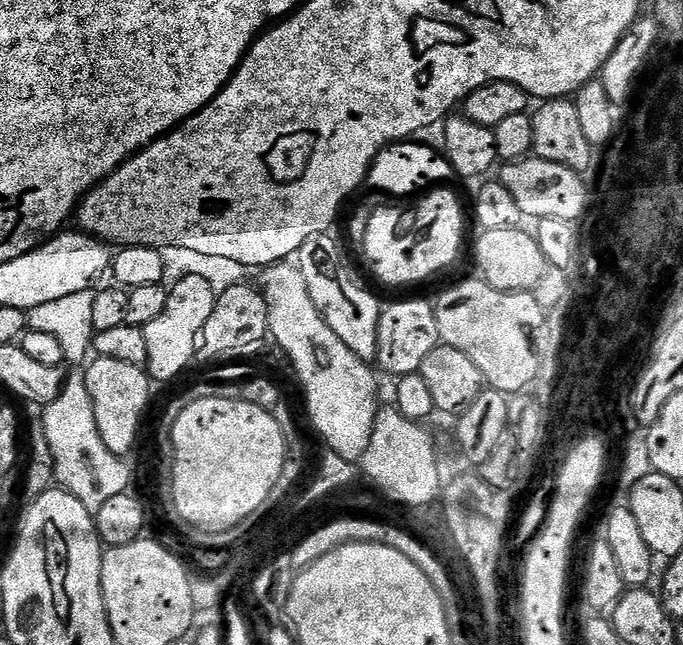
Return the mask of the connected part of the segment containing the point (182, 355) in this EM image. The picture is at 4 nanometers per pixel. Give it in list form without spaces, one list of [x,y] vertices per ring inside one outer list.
[[[184,276],[176,285],[171,285],[166,307],[154,322],[144,325],[148,362],[146,371],[153,381],[176,380],[192,364],[202,344],[206,322],[214,314],[218,288],[204,276]]]

